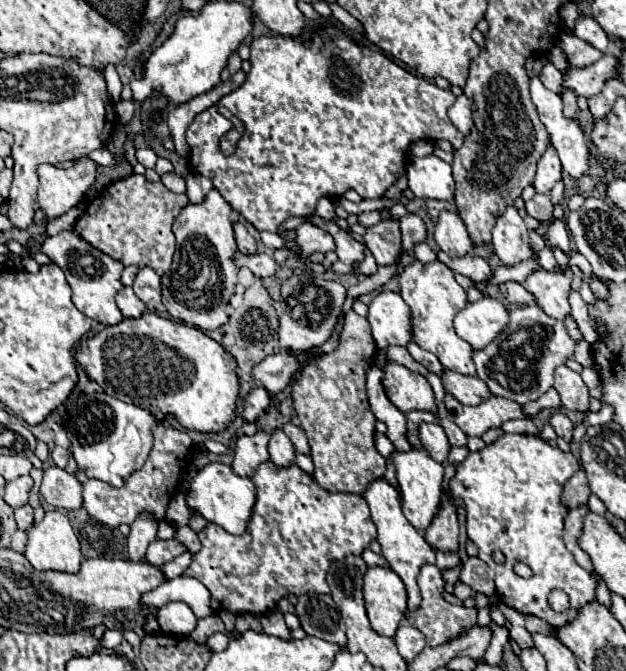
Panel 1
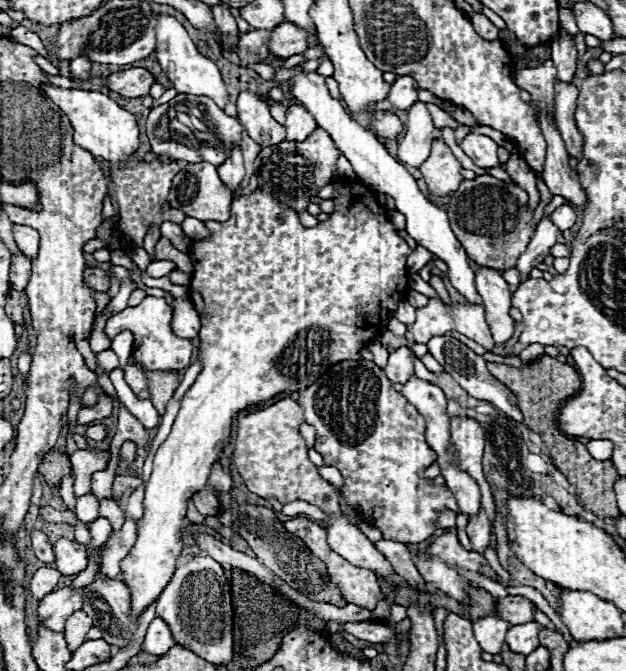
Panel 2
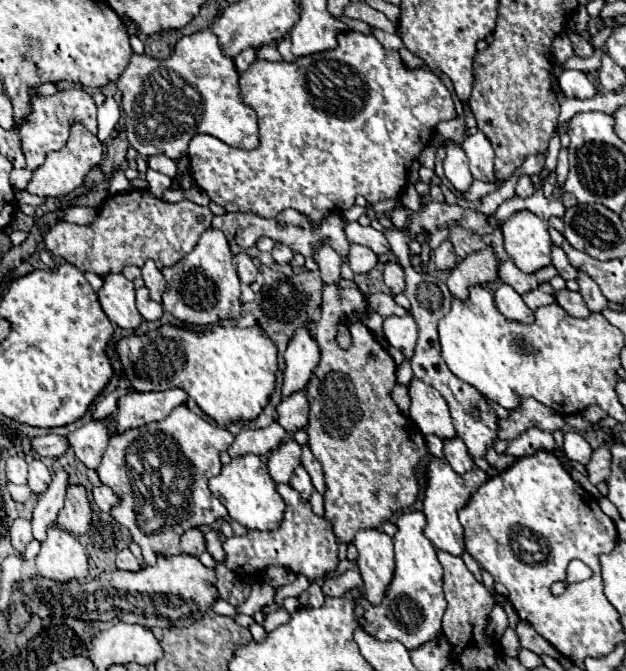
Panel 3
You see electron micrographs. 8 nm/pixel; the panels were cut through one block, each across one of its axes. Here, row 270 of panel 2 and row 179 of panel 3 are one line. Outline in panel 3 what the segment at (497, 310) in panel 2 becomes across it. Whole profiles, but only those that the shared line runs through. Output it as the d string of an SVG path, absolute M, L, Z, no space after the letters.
M480 130L472 136L466 136L462 148L466 150L466 156L470 160L470 170L476 180L498 182L494 176L494 150Z

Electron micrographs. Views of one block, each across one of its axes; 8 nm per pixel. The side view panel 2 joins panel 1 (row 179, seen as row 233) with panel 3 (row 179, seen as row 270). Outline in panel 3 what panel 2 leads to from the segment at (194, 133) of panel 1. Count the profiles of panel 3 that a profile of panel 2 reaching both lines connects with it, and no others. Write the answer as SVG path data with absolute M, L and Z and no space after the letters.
M344 32L344 34L338 36L338 48L322 52L322 54L296 58L294 62L256 60L240 76L240 90L242 90L244 102L250 104L258 114L258 126L260 126L260 144L258 144L258 148L240 150L240 148L224 144L222 140L218 140L213 136L197 134L190 140L190 148L188 148L190 174L192 174L194 182L198 184L198 188L204 190L214 204L224 206L228 212L254 212L254 214L266 216L266 218L274 218L282 210L294 208L294 210L306 214L312 222L318 224L318 220L322 220L326 216L326 212L352 208L356 204L356 196L364 196L370 204L380 202L380 200L388 200L388 198L398 198L402 194L402 190L406 188L406 182L408 182L406 178L408 178L410 164L424 150L422 146L430 144L430 140L434 136L434 130L436 130L436 124L456 116L454 100L452 100L450 92L446 90L446 86L442 84L442 80L434 72L424 70L424 68L412 70L412 68L404 66L404 62L400 60L400 54L396 50L386 50L386 48L382 48L382 44L374 36L364 36L360 32Z

